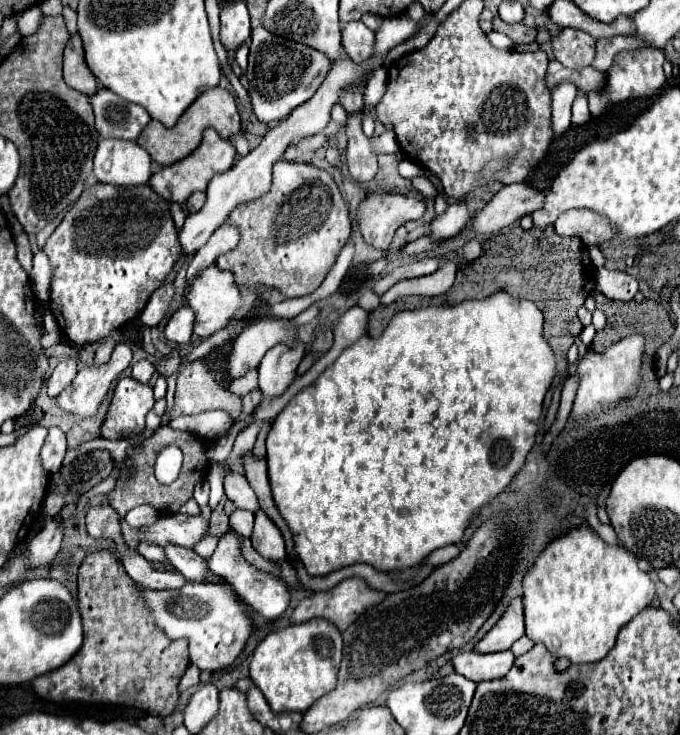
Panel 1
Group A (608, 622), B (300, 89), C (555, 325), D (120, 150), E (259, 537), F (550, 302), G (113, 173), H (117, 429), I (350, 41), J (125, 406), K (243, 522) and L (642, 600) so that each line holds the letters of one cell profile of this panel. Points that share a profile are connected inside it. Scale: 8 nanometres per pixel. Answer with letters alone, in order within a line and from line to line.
A L
B
C F
D G
E
H J
I
K

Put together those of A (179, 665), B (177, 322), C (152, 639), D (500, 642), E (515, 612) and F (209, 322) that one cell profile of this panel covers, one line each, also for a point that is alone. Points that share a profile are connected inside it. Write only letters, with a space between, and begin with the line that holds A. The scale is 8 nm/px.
A C
B
D E
F

